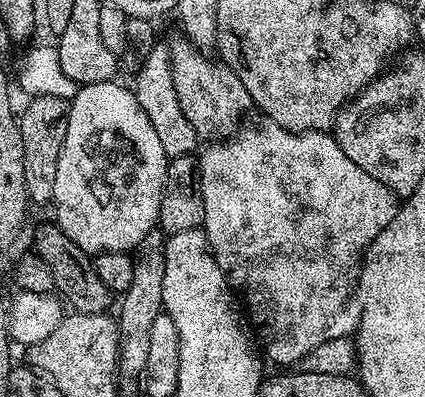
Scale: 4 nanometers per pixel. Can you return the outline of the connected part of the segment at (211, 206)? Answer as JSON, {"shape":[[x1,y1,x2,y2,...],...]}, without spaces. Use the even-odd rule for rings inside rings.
{"shape":[[262,124,256,129,240,128,234,135,208,144,207,150,203,154,202,152,198,154,201,195,205,199,205,219,201,228,207,233,211,254,227,277,228,284,237,283,237,287,247,289,245,293,255,309,256,321,261,321,267,329,267,334,261,341,261,345,269,345,269,351,265,354,266,360,276,361,279,367,291,367,305,355,309,355,313,347,321,347,321,343,329,343,329,339,351,337,358,328,359,309,355,307,347,309,347,304,353,301,353,294,359,283,359,266,363,254,373,243,373,239,377,239,377,235,381,235,381,231,385,231,385,227,393,223,401,201,393,191,389,191,389,187,385,187,385,183,377,183,373,175,365,175,365,171,361,171,361,167,357,167,357,163,353,163,353,159,349,159,345,151,341,151,341,147,330,132,291,133,279,125]]}

